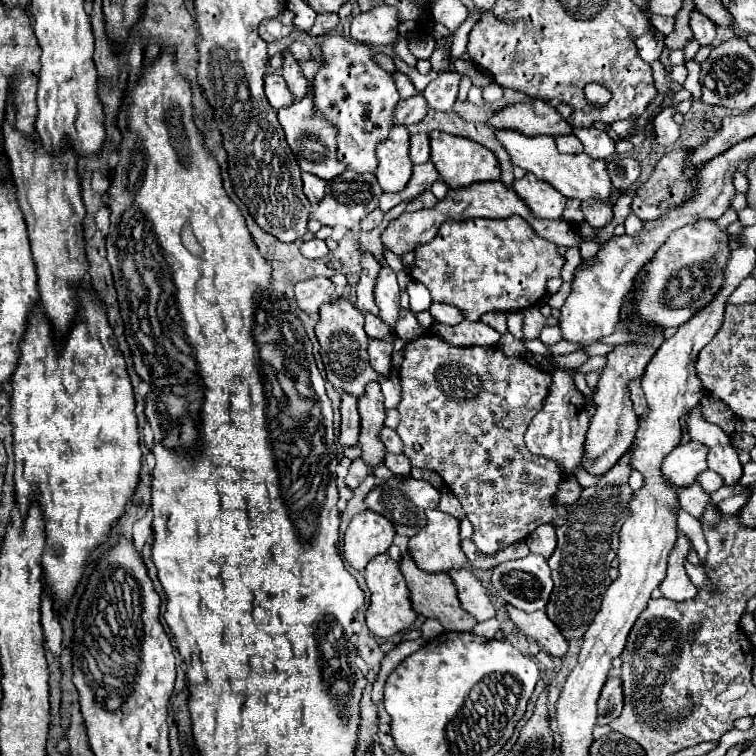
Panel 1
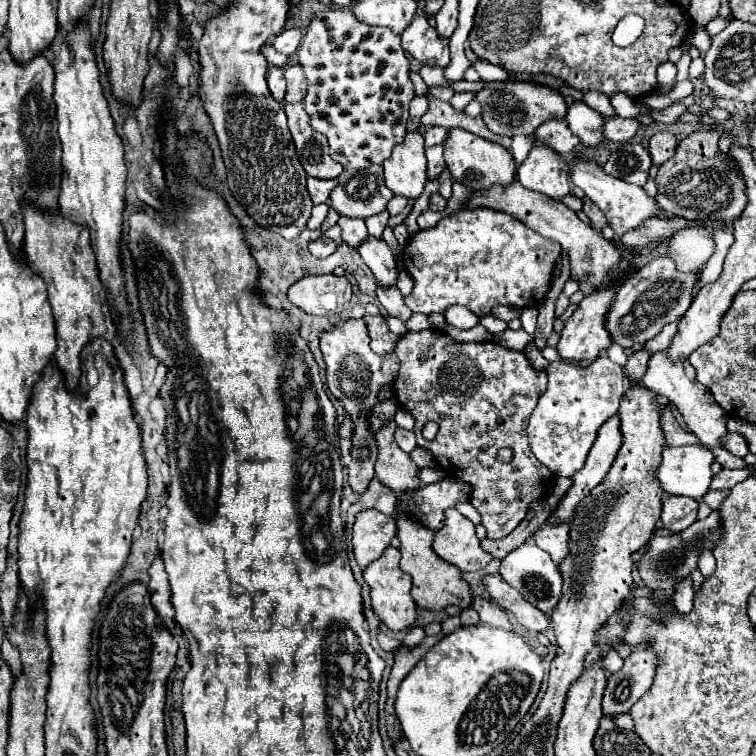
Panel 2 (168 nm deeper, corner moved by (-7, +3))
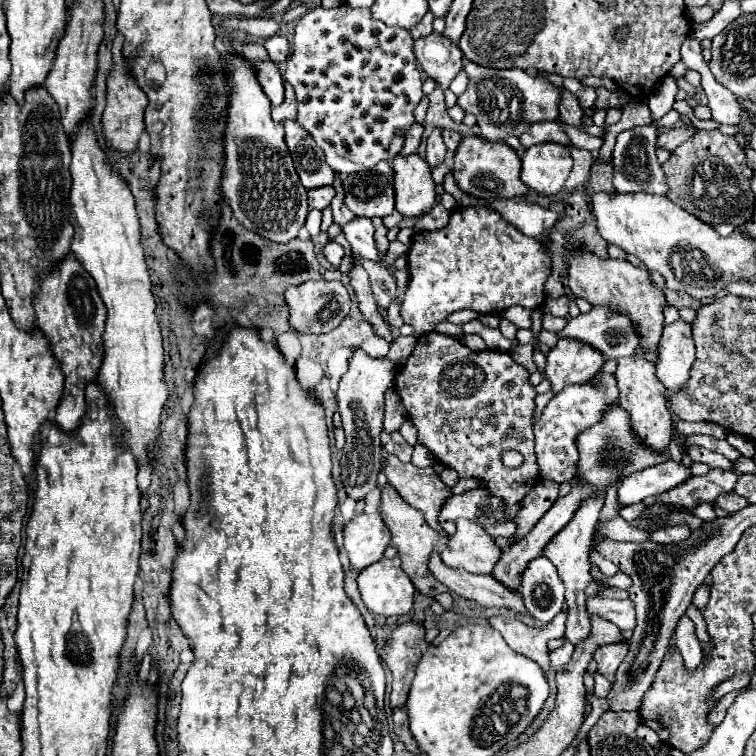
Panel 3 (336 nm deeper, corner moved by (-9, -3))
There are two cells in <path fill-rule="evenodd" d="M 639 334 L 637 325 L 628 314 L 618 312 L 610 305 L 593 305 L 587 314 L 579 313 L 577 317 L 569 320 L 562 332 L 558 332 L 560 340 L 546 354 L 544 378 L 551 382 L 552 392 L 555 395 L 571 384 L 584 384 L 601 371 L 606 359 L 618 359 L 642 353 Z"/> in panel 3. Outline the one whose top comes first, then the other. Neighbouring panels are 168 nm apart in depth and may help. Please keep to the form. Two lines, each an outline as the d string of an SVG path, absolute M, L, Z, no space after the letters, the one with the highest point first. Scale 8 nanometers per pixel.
M593 305L593 308L587 314L579 313L577 317L571 318L562 332L558 332L558 338L580 340L599 350L605 359L618 359L642 353L641 336L639 334L637 325L633 323L628 314L618 312L610 305Z
M561 338L558 340L556 346L551 348L546 356L547 365L544 370L544 378L551 382L552 392L555 395L571 384L584 384L584 382L592 380L595 374L601 371L606 361L599 350L593 348L591 344L570 338Z

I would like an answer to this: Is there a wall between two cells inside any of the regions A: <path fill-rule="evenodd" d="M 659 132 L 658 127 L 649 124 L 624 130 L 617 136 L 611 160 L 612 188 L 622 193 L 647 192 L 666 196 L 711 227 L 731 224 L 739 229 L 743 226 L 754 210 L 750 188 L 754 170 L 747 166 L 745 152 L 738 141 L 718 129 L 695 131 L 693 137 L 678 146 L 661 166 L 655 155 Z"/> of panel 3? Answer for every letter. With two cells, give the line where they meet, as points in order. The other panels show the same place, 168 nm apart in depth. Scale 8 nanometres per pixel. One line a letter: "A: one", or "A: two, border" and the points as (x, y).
A: two, border (662, 166), (661, 169), (668, 187), (666, 195)

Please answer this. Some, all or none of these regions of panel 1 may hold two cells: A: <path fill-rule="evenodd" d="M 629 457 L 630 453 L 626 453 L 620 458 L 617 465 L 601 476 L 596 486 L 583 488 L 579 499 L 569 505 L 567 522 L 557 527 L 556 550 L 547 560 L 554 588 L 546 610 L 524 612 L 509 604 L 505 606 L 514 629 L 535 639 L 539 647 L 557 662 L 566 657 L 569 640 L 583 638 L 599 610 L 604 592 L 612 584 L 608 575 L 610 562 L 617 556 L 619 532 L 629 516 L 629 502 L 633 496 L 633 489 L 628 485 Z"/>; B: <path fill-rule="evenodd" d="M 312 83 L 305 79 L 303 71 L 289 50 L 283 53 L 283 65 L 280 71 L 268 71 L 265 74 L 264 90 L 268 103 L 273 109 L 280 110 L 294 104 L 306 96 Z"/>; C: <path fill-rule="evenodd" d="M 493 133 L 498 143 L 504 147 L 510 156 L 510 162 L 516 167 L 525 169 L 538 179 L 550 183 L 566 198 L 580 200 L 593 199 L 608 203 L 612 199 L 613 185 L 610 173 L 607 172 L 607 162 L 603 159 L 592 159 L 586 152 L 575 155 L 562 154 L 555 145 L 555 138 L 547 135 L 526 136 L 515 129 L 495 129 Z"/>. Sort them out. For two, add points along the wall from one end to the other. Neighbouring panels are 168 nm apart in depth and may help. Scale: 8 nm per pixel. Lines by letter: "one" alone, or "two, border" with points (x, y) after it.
A: two, border (545, 610), (549, 619), (568, 640)
B: two, border (280, 71), (291, 95), (295, 99)
C: one

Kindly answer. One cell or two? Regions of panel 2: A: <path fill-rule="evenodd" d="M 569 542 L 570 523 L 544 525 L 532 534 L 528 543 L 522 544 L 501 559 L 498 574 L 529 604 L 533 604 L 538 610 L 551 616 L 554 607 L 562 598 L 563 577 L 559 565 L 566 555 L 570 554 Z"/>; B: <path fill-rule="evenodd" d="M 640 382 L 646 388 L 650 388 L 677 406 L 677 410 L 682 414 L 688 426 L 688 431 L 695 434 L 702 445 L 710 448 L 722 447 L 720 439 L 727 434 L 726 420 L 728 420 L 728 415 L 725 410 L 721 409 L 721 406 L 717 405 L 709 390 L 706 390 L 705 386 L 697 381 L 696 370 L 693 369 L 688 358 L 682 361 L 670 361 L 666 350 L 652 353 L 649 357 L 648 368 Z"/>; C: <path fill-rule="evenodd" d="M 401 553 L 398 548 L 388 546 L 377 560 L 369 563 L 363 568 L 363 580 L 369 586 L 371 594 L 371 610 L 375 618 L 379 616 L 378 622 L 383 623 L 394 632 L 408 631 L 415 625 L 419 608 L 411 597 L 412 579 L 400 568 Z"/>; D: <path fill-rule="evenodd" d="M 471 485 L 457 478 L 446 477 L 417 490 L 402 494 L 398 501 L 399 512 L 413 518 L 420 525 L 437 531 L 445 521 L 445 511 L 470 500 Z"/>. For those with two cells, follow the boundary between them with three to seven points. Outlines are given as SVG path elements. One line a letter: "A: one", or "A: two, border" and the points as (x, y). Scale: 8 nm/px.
A: two, border (531, 539), (545, 551), (558, 566)
B: one
C: one
D: one

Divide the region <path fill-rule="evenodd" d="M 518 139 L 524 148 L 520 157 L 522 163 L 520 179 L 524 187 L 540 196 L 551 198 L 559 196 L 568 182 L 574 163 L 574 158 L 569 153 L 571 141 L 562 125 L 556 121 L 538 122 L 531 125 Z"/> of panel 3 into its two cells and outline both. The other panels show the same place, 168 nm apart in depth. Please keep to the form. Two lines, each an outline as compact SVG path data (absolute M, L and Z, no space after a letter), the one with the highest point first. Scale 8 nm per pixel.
M556 121L538 122L530 126L529 130L518 138L524 149L533 145L553 142L561 146L570 147L571 141L562 125Z
M544 142L524 149L520 159L520 179L530 192L551 198L563 192L574 163L569 147Z

